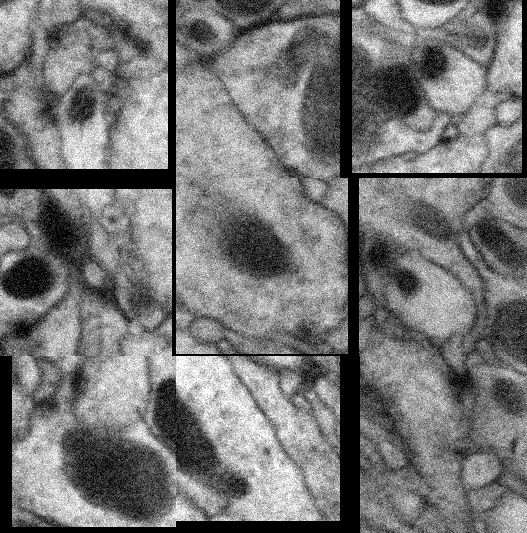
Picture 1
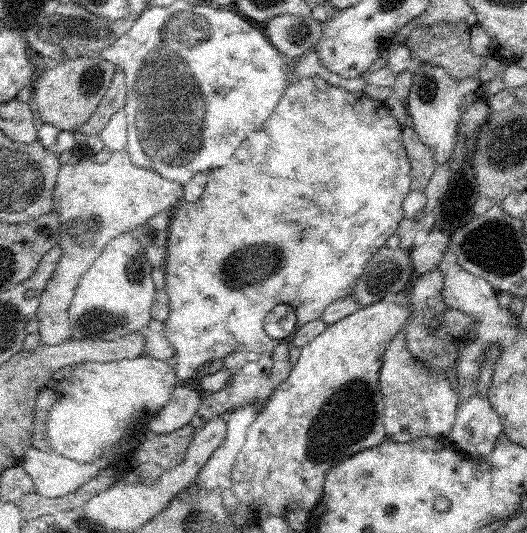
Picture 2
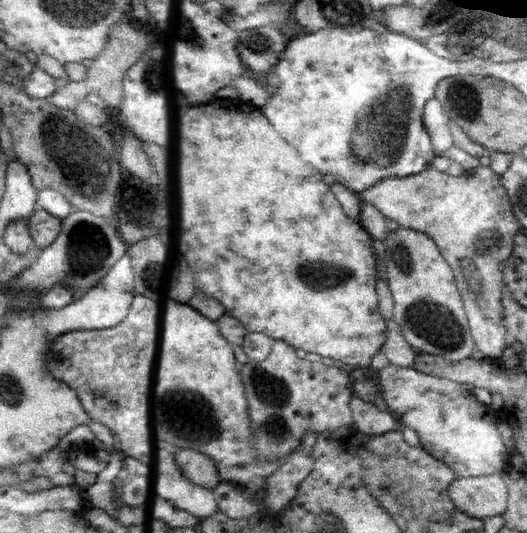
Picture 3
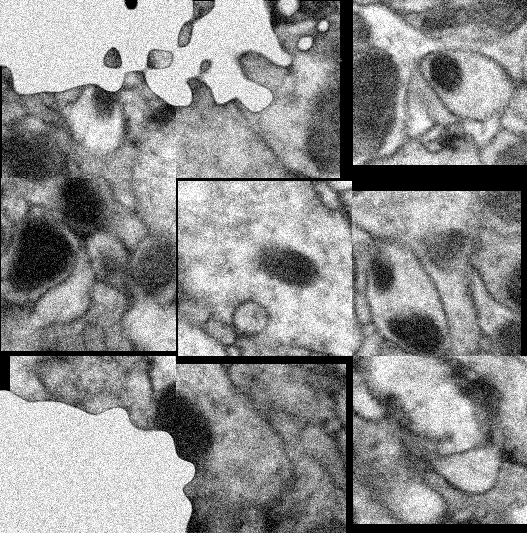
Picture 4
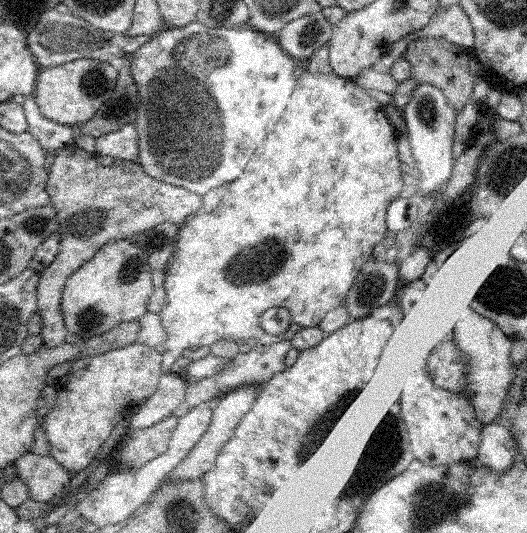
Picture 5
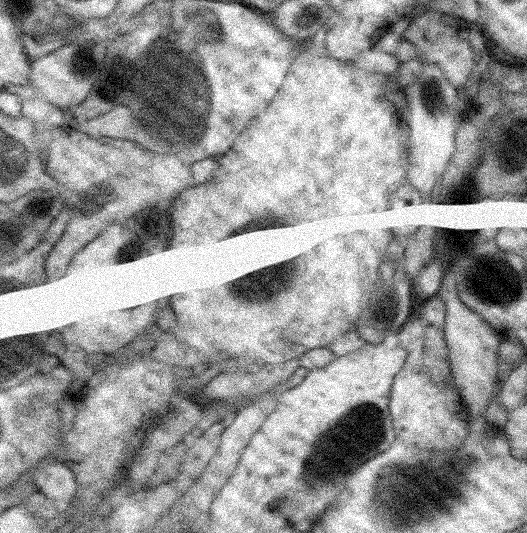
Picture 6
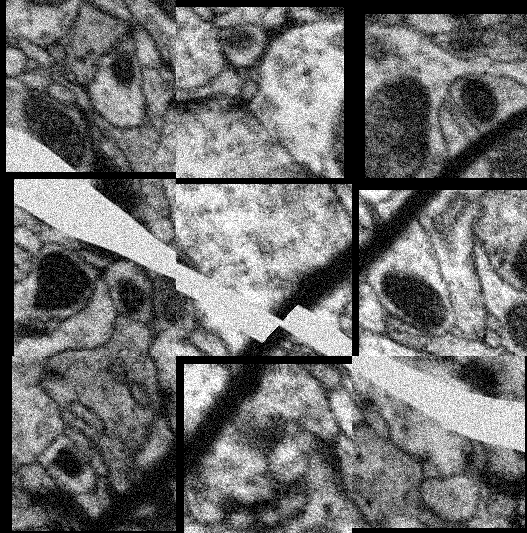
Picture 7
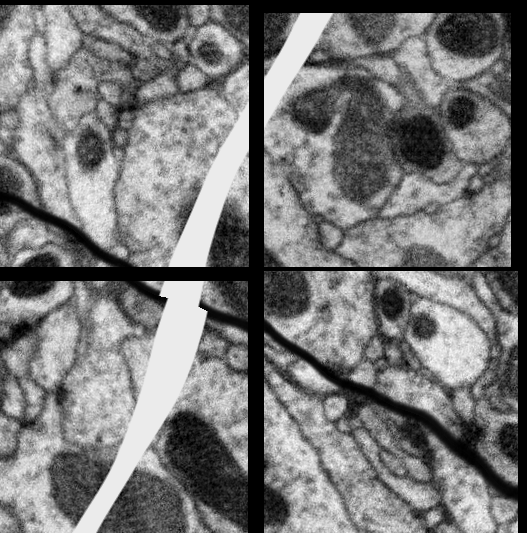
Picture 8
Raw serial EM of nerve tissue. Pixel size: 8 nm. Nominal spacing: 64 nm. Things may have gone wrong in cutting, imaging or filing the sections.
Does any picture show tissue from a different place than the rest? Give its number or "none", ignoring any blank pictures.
none

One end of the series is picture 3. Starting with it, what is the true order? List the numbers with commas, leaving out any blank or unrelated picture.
3, 7, 4, 2, 5, 6, 1, 8

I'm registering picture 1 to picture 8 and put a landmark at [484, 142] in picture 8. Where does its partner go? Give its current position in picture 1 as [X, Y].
[456, 90]

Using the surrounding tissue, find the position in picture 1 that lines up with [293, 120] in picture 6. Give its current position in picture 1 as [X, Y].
[220, 131]

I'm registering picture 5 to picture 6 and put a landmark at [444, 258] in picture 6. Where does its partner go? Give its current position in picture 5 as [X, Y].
[433, 248]

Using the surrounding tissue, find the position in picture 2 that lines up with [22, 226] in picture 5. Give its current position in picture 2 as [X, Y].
[34, 233]

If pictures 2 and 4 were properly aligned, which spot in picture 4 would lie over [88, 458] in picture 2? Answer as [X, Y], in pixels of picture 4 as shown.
[439, 453]

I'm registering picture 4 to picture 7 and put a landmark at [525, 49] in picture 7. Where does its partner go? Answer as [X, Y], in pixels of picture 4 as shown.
[497, 26]

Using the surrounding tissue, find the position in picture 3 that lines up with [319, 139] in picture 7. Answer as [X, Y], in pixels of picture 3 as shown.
[328, 144]

